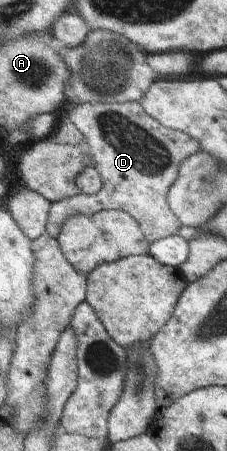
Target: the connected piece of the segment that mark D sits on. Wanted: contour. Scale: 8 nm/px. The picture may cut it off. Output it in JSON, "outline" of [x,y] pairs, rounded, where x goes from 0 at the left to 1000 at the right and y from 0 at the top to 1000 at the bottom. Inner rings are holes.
{"outline":[[[604,226],[313,233],[286,246],[278,268],[313,271],[370,299],[374,315],[396,330],[396,348],[410,353],[410,370],[427,375],[454,397],[454,419],[423,430],[348,428],[335,435],[233,448],[220,455],[203,514],[229,528],[251,530],[300,481],[344,475],[396,479],[463,463],[542,466],[590,481],[665,541],[736,523],[780,523],[802,494],[753,468],[736,450],[736,430],[780,392],[793,361],[846,339],[868,339],[881,333],[881,313],[797,288],[709,277]]]}

